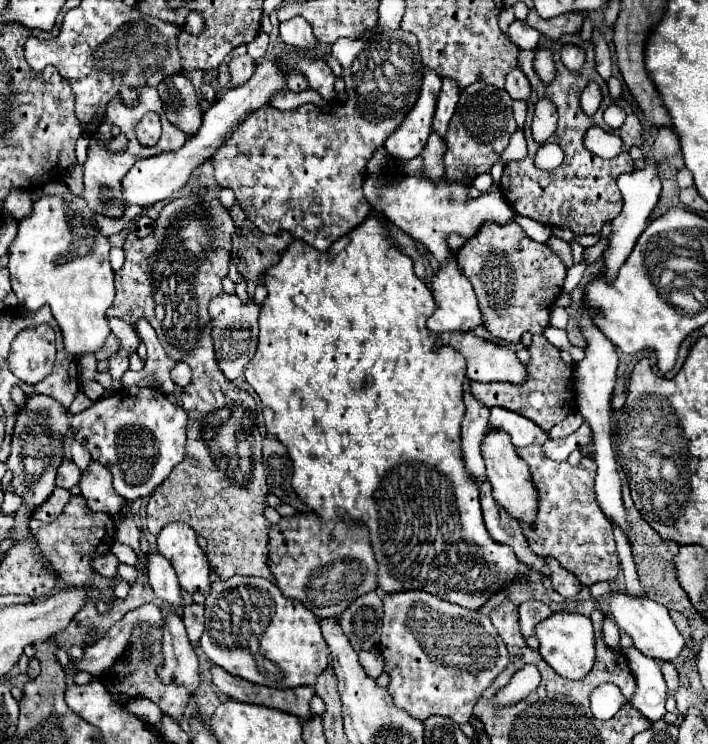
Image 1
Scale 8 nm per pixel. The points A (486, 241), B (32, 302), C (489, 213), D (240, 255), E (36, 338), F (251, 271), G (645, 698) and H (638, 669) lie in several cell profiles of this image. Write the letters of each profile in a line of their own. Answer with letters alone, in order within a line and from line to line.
A
B
C
D F
E
G H

